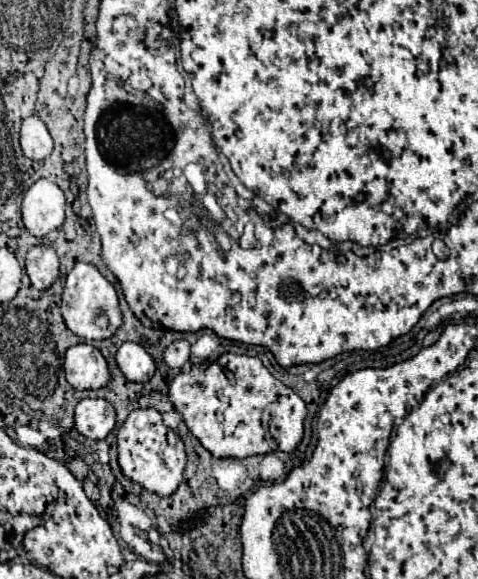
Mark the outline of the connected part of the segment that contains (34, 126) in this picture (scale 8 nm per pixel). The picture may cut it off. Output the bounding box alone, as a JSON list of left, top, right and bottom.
[21,116,53,160]

